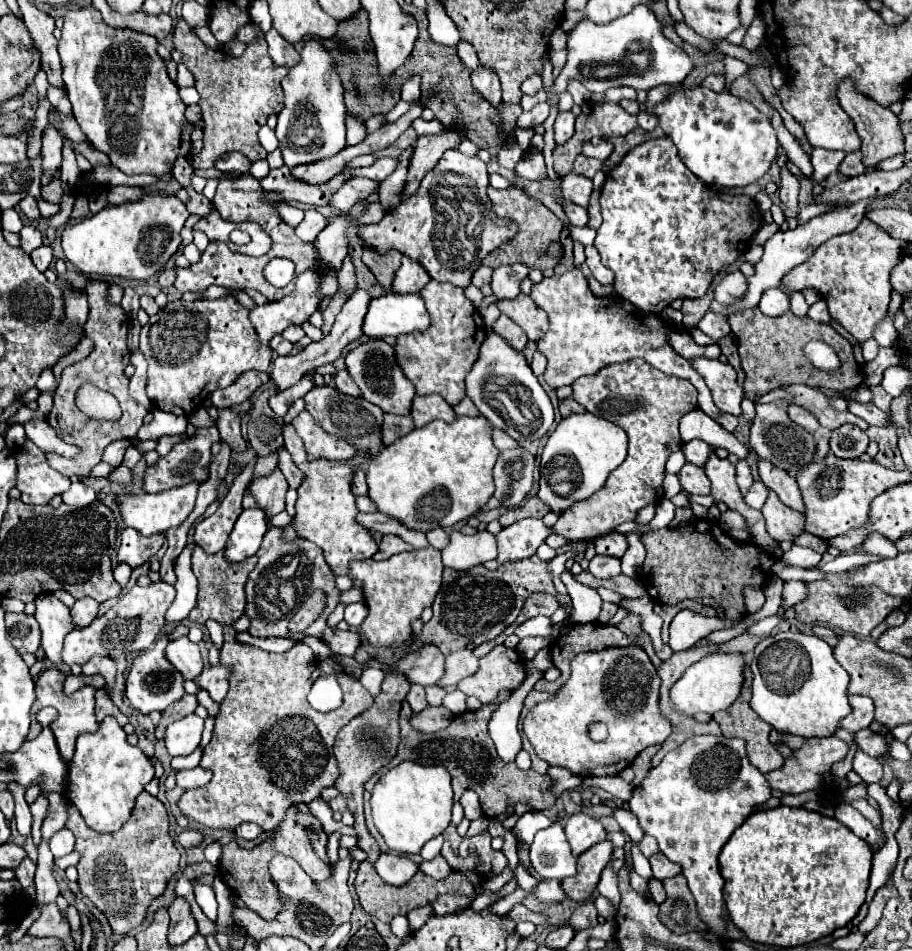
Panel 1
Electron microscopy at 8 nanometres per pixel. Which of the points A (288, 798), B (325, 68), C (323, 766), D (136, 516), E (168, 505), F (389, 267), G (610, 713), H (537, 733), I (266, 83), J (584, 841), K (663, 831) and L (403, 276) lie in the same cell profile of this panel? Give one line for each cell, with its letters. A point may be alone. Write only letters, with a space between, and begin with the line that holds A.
A C
B
D E
F
G H
I
J
K
L

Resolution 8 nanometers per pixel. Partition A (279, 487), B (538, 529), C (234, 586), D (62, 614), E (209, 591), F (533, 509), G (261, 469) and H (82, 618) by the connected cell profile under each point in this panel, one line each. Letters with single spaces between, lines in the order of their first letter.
A
B
C E
D
F
G
H

